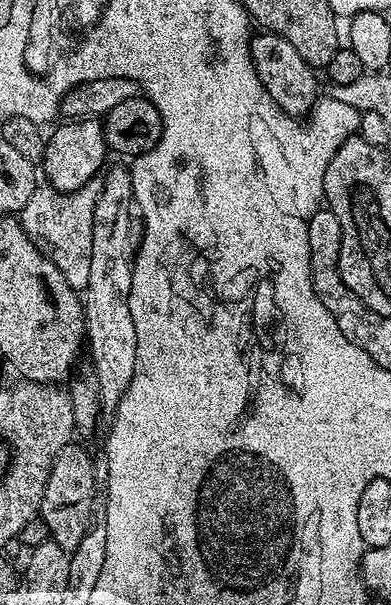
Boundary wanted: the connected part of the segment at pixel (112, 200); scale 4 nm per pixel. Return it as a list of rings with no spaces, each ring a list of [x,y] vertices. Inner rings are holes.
[[[120,165],[110,169],[103,176],[101,195],[95,205],[91,270],[82,293],[86,349],[90,351],[91,368],[99,387],[101,410],[106,413],[115,412],[134,375],[137,335],[130,313],[129,295],[133,263],[139,249],[138,233],[134,231],[136,217],[131,170]]]

